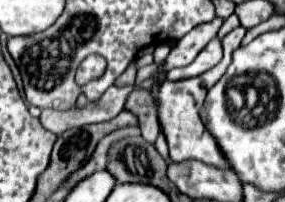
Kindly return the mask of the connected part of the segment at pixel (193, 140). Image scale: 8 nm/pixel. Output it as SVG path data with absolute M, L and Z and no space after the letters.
M244 26L234 28L224 40L222 40L222 48L224 48L224 58L220 60L220 64L216 64L212 70L196 76L196 78L188 78L188 80L178 80L178 82L170 82L166 80L160 90L158 90L158 120L164 128L166 140L168 140L168 148L170 148L170 158L174 162L184 162L184 160L200 160L208 166L214 168L222 168L222 170L232 170L232 166L228 164L224 152L220 150L220 146L216 144L216 138L208 132L208 128L204 126L202 118L200 118L200 110L204 106L206 94L208 90L224 76L226 68L230 66L232 60L232 52L240 46L242 38L246 34Z

